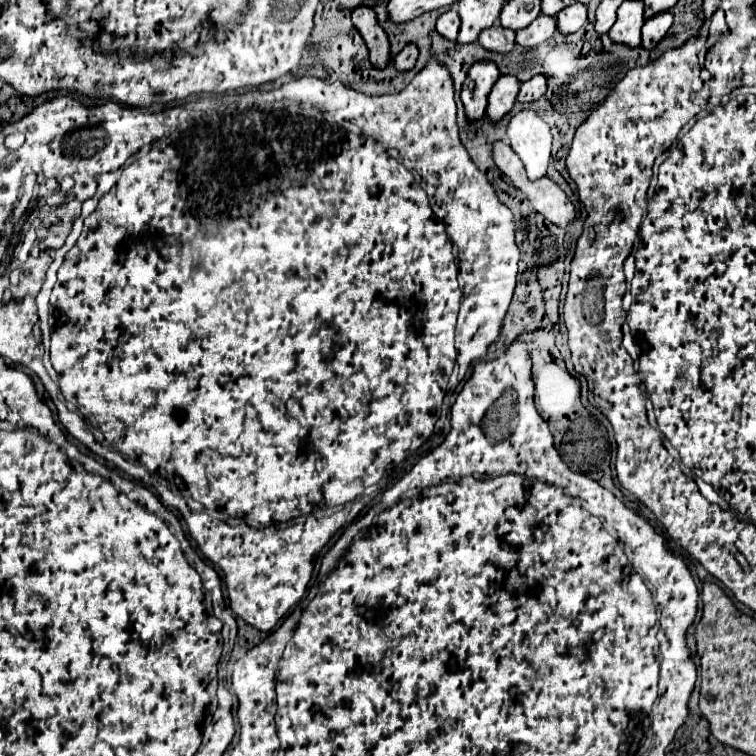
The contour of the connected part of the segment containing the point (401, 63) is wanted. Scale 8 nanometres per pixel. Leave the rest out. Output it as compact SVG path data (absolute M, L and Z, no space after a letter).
M408 45L408 47L404 47L404 49L400 51L400 55L394 57L394 67L396 67L396 71L400 71L400 73L410 71L410 69L414 69L416 59L418 59L418 47L416 47L416 45Z

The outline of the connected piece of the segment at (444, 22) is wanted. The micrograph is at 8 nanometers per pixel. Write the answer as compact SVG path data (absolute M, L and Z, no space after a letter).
M452 9L452 11L446 11L438 17L438 23L436 23L436 31L448 39L448 41L454 41L458 37L458 29L460 29L460 17L458 13Z

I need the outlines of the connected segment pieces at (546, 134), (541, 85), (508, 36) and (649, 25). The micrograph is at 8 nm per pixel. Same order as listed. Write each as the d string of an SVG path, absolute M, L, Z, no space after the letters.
M520 111L508 123L508 141L514 153L522 159L528 179L536 181L546 177L552 163L552 133L548 123L534 111Z
M536 75L530 81L526 81L526 83L520 85L520 93L518 93L516 99L520 103L532 103L532 101L540 99L544 93L546 93L546 79L540 77L540 75Z
M496 25L490 27L488 31L480 33L480 45L486 51L494 51L494 53L510 53L514 49L514 33L512 31L504 31L504 27Z
M670 13L656 15L656 19L648 19L642 27L642 47L652 51L662 41L662 37L668 33L670 25L672 25L672 15Z

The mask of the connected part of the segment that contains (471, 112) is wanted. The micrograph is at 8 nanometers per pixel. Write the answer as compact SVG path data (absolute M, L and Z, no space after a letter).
M474 63L468 71L468 77L462 87L462 103L466 109L468 123L474 123L486 115L488 95L498 77L500 73L496 71L496 67L492 67L492 63Z

